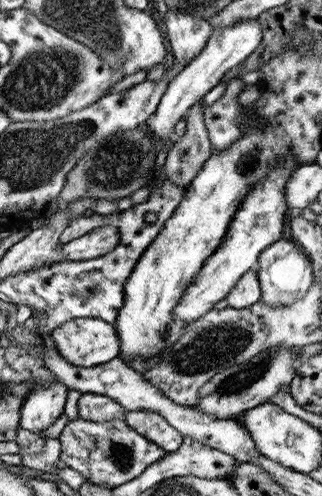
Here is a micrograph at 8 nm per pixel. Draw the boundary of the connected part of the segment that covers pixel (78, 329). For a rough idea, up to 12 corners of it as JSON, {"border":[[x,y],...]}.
{"border":[[75,318],[50,332],[71,365],[104,365],[119,356],[117,327]]}

